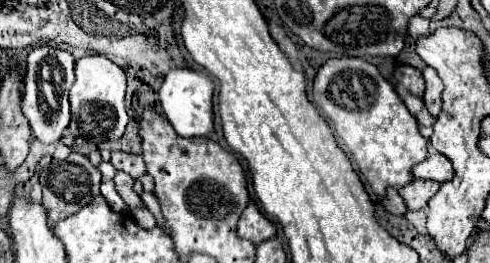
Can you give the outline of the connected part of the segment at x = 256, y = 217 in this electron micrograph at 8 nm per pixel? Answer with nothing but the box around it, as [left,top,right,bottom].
[238,203,276,245]

